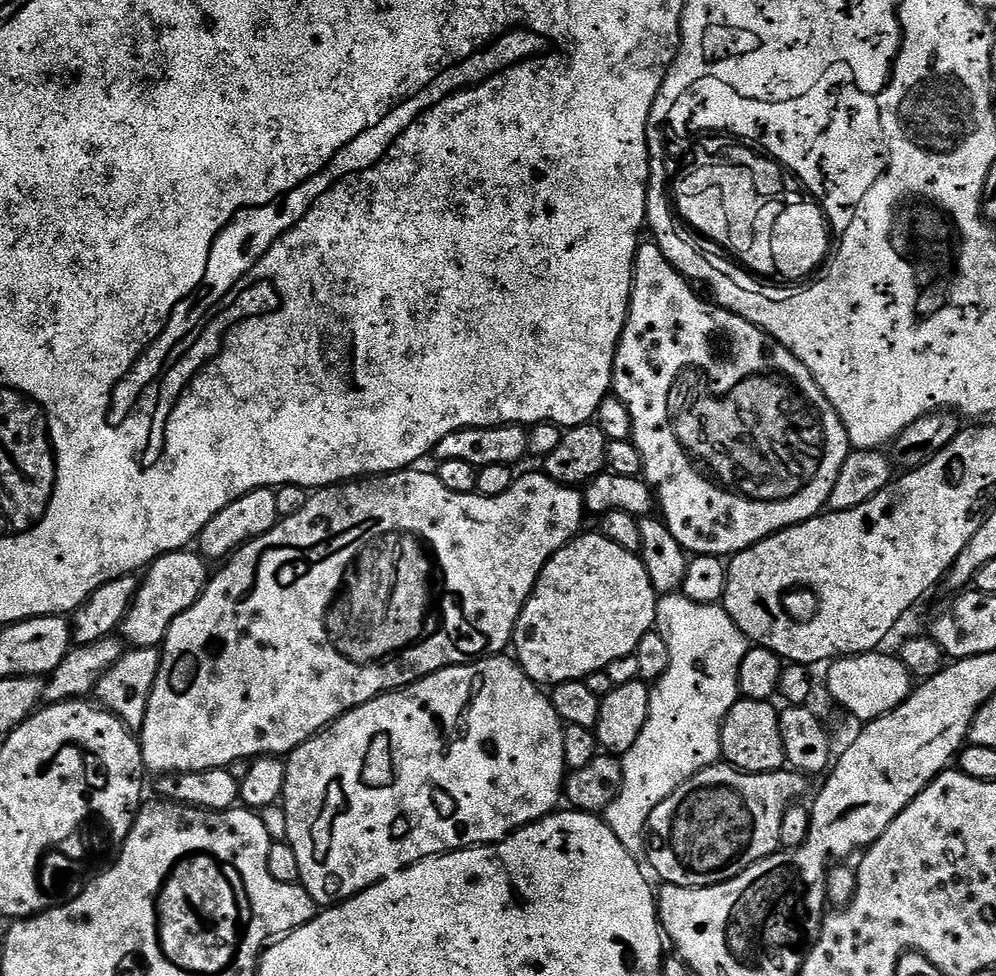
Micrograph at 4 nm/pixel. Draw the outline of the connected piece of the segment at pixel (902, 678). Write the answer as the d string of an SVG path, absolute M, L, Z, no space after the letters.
M884 650L863 652L860 656L841 656L828 668L828 692L840 708L845 708L859 722L877 720L906 702L912 693L914 678L899 655L887 656Z

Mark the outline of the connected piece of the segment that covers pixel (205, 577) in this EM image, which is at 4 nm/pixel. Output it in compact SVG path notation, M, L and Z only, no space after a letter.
M181 550L159 556L147 569L148 577L142 580L136 597L124 616L123 639L132 648L155 648L163 645L174 618L194 606L194 602L203 594L210 579L208 568L209 561L196 550Z

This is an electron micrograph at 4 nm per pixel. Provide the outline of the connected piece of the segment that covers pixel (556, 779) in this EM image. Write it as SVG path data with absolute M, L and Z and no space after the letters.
M507 655L490 656L474 664L459 664L456 668L443 668L426 678L416 680L407 688L398 688L375 696L370 702L350 710L333 724L317 732L305 744L299 744L286 756L286 786L282 807L286 814L288 843L298 858L300 884L308 891L317 906L335 906L365 892L385 876L401 872L427 856L443 856L446 852L459 852L462 848L475 848L499 844L527 824L543 816L550 816L562 804L566 783L564 766L564 729L566 727L554 710L549 693L535 684L515 659Z

